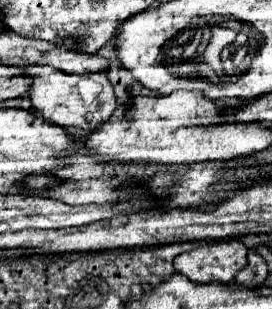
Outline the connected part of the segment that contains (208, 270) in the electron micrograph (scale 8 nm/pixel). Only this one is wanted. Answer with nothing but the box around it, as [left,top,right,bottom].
[175,244,245,284]

